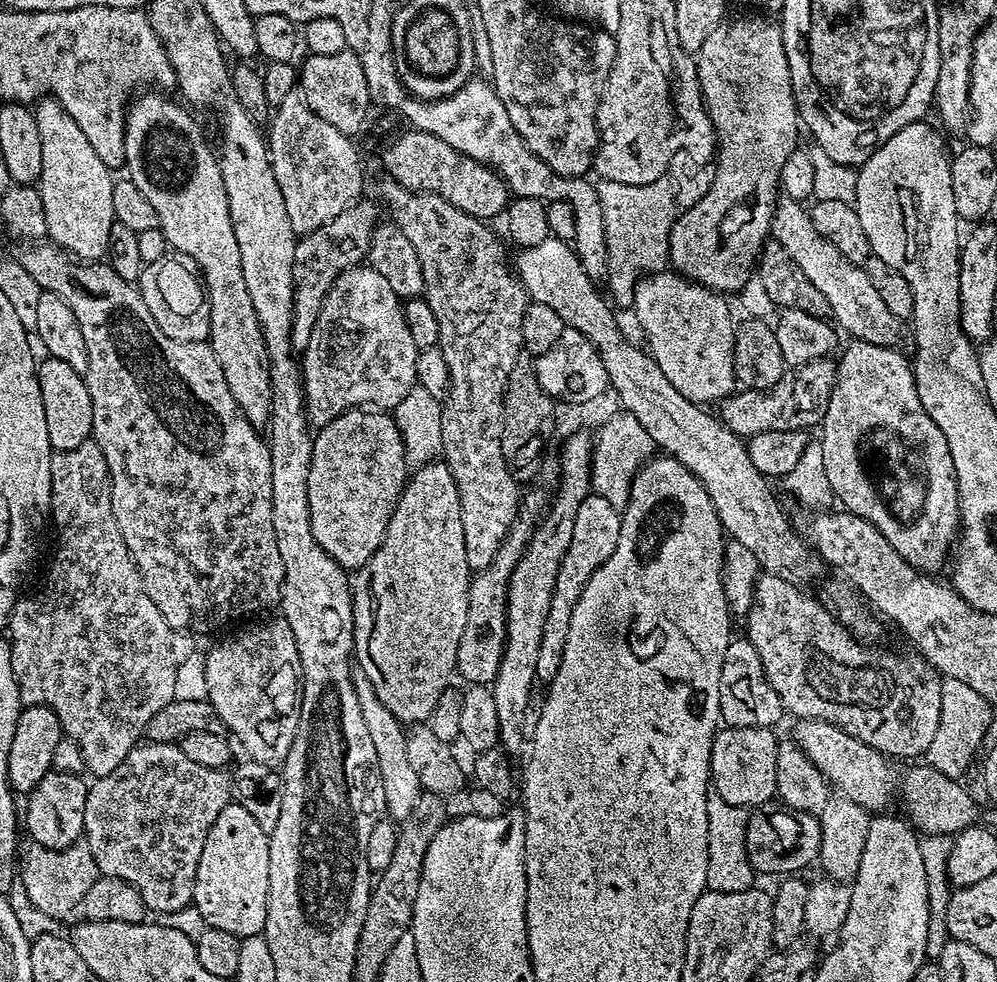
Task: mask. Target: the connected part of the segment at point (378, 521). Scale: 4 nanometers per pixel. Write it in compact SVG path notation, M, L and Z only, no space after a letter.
M349 410L341 412L338 418L334 418L326 427L315 433L312 441L312 457L310 458L310 478L308 479L308 497L310 498L310 526L314 530L314 538L334 562L338 562L345 570L355 570L370 562L370 558L382 546L382 540L386 538L386 530L390 526L390 520L400 502L400 496L404 493L404 485L410 479L410 461L408 452L404 448L404 439L395 419L384 410Z

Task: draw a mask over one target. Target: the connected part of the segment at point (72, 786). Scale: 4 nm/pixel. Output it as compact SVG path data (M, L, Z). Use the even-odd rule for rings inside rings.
M55 770L46 774L38 786L27 793L28 809L23 809L22 824L28 827L28 836L33 845L50 850L64 851L71 848L84 835L84 819L86 818L86 798L89 781L80 774L66 774Z

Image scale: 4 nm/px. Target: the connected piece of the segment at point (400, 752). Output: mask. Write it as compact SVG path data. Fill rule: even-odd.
M357 671L356 693L358 706L362 706L362 722L366 722L366 730L370 730L370 739L374 741L374 754L378 754L378 770L382 774L382 790L386 790L386 812L393 821L403 822L410 818L414 806L418 806L422 789L418 782L418 774L410 763L408 753L408 732L405 725L401 724L382 702L378 702L378 694L374 694L374 686L370 686L370 678L366 678L364 671Z

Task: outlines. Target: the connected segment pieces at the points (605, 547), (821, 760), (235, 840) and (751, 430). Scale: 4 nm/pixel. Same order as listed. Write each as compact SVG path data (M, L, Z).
M589 494L582 502L582 506L578 506L578 514L574 518L574 534L562 558L562 566L558 570L554 586L554 598L550 602L550 614L546 614L546 630L542 630L542 646L538 650L537 681L551 682L558 674L574 606L590 578L605 564L610 554L614 554L620 538L621 519L617 505L595 494Z
M797 719L794 739L810 762L822 773L833 789L836 788L845 800L853 800L858 806L876 814L891 802L895 796L904 799L903 815L907 817L917 833L929 832L932 836L957 834L964 828L977 823L976 804L972 796L953 777L942 776L934 769L921 766L912 768L904 776L903 763L889 758L876 748L858 742L846 735L842 729L826 723L825 720Z
M230 803L218 818L214 818L214 826L210 826L210 834L206 834L206 846L202 846L202 858L198 858L198 874L194 878L194 894L192 904L196 905L207 927L226 930L239 936L259 936L264 931L266 922L266 906L268 905L268 887L270 886L270 846L269 833L258 822L254 822L254 814L238 803Z
M832 358L812 360L809 364L793 367L792 377L780 379L767 391L737 391L723 401L723 423L741 438L751 438L759 432L804 432L808 428L815 429L826 414L828 399L836 381L836 365L837 361Z

